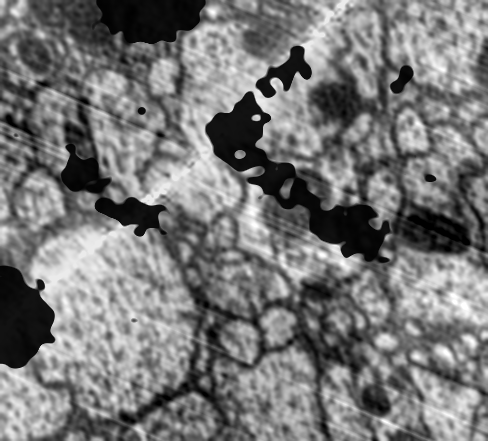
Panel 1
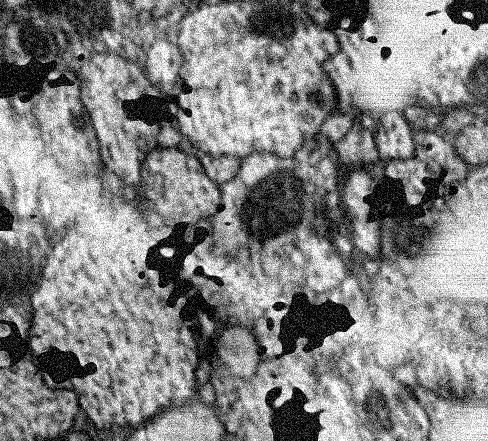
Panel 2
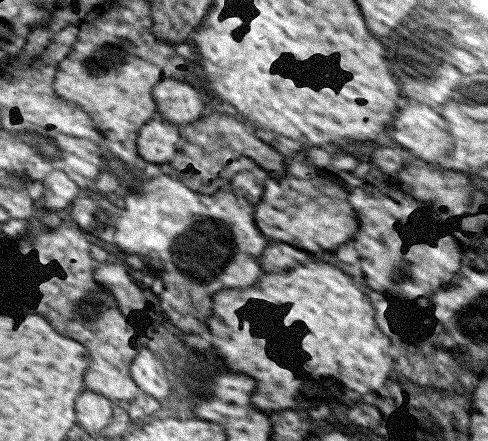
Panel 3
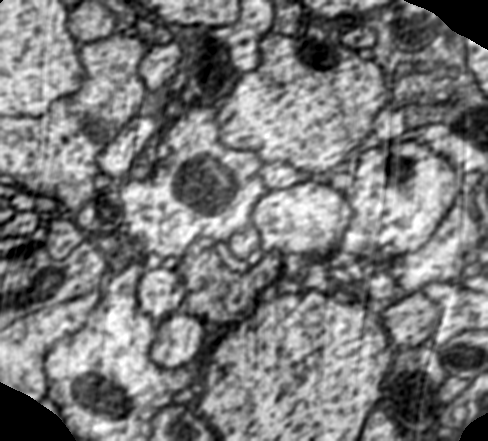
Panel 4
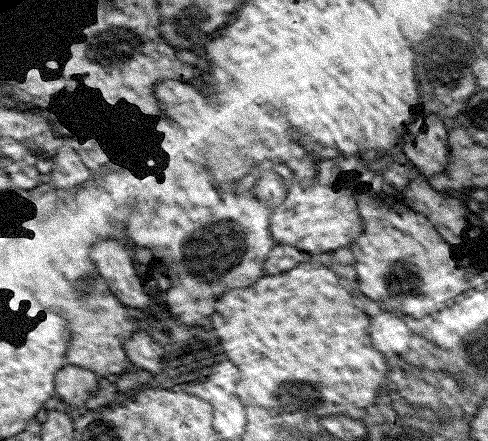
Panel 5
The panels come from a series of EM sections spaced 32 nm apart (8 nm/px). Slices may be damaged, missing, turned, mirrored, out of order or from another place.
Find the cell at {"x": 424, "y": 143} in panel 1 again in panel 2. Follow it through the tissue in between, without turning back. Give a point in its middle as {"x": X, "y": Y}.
{"x": 394, "y": 142}

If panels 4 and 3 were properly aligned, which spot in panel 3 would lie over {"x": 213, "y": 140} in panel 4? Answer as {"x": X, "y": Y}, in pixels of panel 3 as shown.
{"x": 207, "y": 297}

